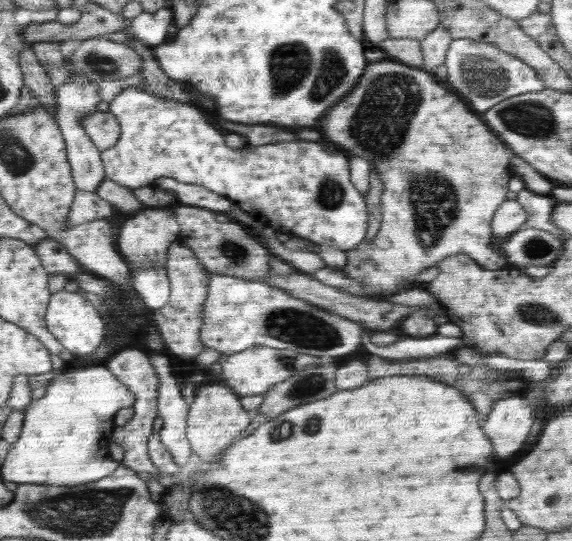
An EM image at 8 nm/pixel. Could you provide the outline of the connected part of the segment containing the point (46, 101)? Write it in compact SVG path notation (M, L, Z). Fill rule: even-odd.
M24 47L24 51L19 53L19 63L23 68L23 76L26 80L28 89L33 95L35 105L42 105L55 117L56 97L54 89L56 87L48 78L45 67L40 65L34 50L30 47Z

